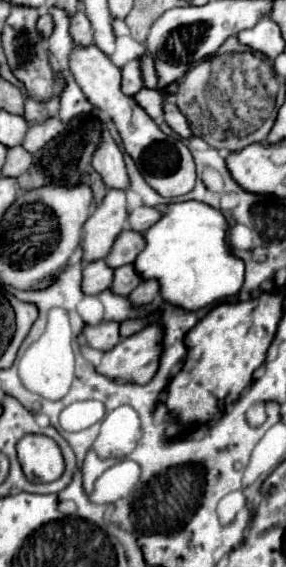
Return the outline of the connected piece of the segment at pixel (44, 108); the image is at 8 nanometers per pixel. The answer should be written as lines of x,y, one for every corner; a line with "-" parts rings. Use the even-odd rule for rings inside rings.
54,96
48,102
36,102
32,98
26,98
26,112
24,118
30,124
40,124
44,120
58,116
58,96

